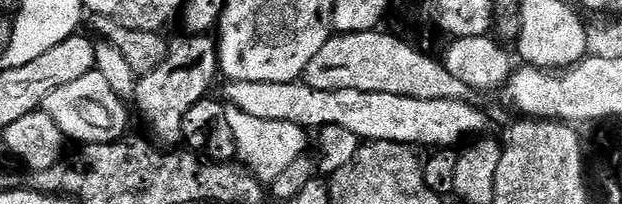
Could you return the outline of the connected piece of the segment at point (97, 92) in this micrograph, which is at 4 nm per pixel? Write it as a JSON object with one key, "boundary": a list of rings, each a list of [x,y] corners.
{"boundary":[[[96,70],[85,73],[85,77],[73,81],[73,85],[61,85],[61,89],[53,89],[49,97],[45,97],[41,110],[57,123],[57,129],[68,140],[76,139],[76,144],[84,143],[116,143],[124,138],[127,132],[127,109],[125,101],[113,89],[109,89],[109,81]]]}

